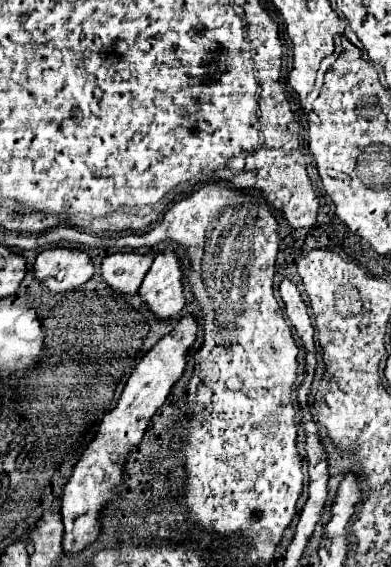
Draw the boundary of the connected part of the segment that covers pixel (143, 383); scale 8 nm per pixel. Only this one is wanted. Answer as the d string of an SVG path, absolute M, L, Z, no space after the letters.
M185 315L179 319L179 323L171 333L167 333L149 353L141 357L117 405L103 417L103 421L95 431L93 441L83 449L61 498L61 516L65 525L63 531L65 551L81 551L85 545L97 539L99 511L107 501L117 497L119 491L115 489L115 485L121 481L121 465L129 449L141 441L151 417L155 415L159 405L167 399L173 383L181 377L185 369L185 355L195 341L195 333L197 333L197 321L193 319L193 315Z

